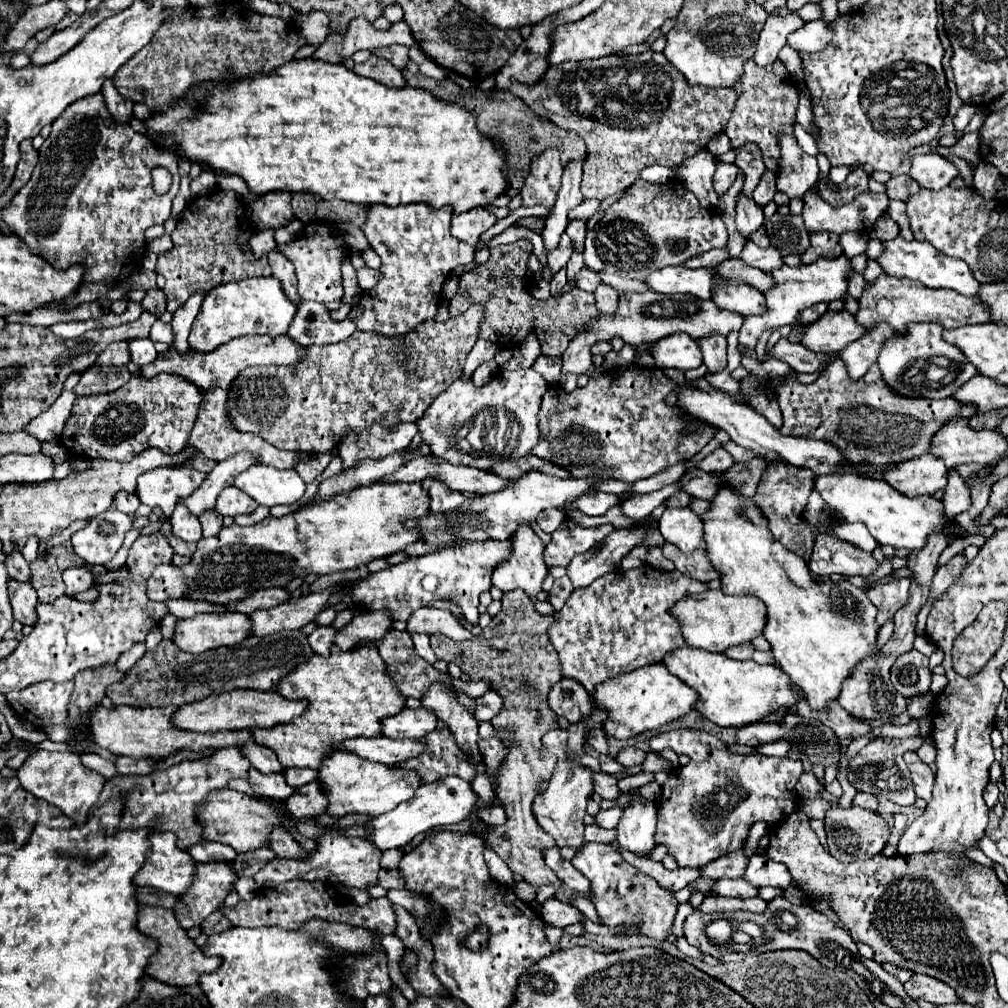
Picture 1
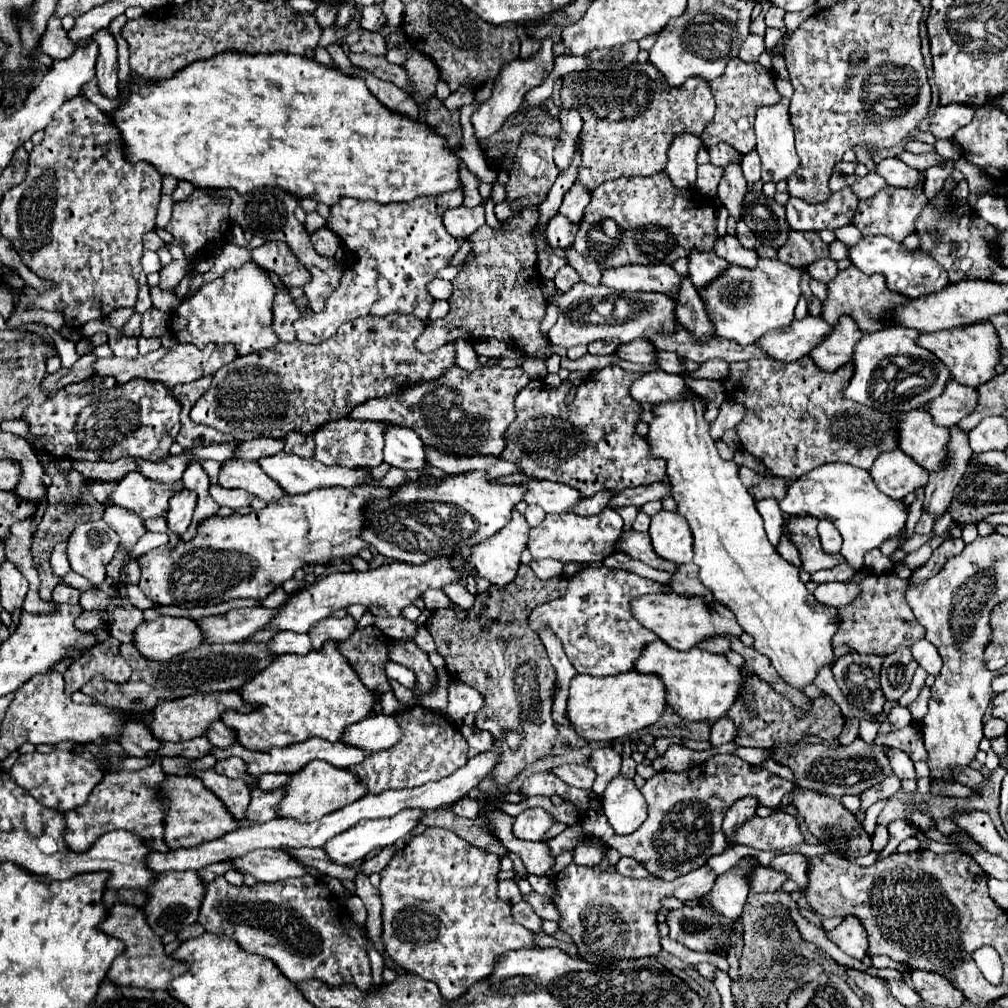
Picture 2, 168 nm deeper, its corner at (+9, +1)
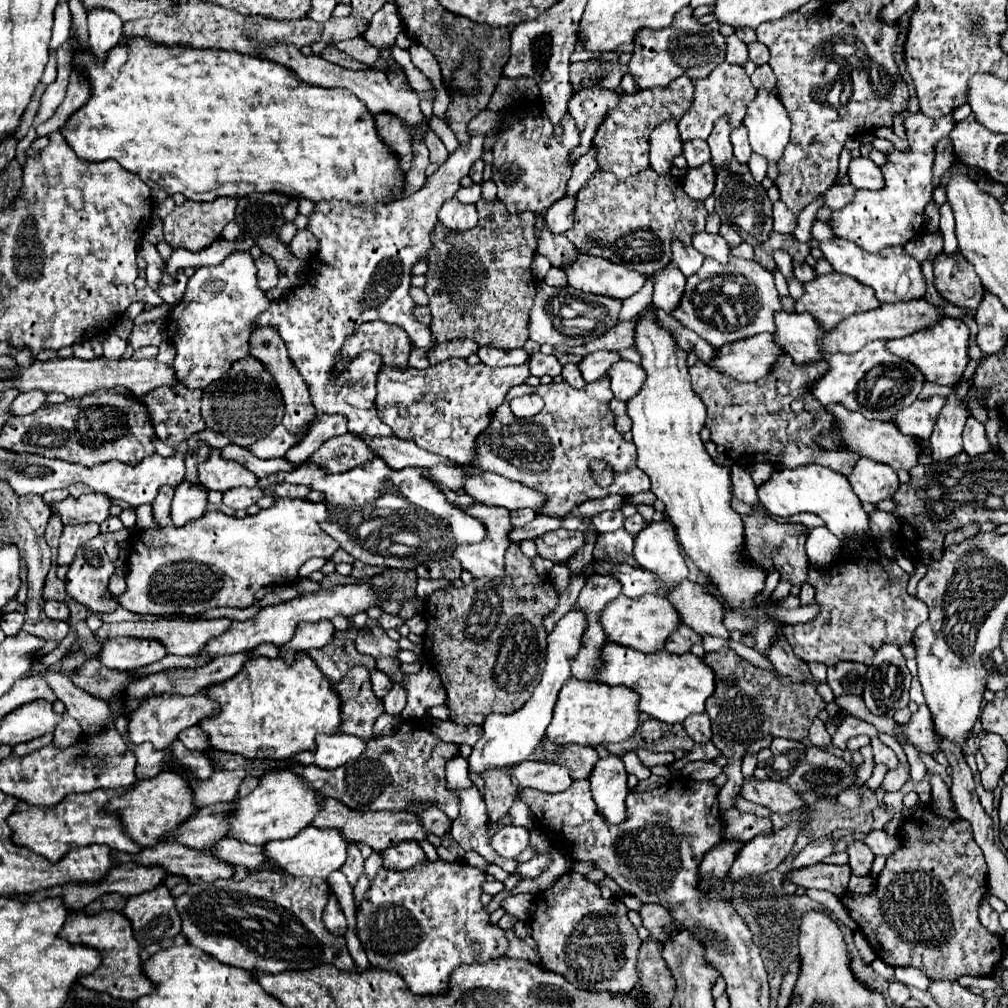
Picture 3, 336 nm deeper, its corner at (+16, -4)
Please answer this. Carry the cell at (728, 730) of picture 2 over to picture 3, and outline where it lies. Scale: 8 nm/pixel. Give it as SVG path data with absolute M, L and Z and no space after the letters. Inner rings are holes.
M694 713L684 723L684 731L694 739L694 743L706 743L712 739L710 717L706 713Z

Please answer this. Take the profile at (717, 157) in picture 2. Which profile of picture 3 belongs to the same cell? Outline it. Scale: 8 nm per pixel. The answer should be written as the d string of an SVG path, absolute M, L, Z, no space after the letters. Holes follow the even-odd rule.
M694 139L694 141L686 141L684 149L682 149L688 167L698 167L706 161L710 161L710 149L708 143L702 139Z

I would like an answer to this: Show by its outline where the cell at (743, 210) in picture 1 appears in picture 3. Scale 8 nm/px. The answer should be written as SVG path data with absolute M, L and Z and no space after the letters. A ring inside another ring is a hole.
M722 115L706 139L712 151L712 165L716 169L728 167L728 161L732 159L732 143L730 143L730 121L726 115Z

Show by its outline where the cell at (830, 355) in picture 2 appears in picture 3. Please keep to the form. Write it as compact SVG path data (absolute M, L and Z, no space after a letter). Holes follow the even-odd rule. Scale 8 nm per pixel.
M776 311L774 323L776 323L774 341L798 365L824 359L824 355L820 353L820 337L824 335L824 331L814 321L814 317L810 317L810 313Z

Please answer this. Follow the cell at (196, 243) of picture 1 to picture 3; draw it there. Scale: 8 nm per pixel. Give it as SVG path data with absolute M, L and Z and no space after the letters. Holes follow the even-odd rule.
M224 197L216 199L212 203L196 203L196 201L186 201L184 205L176 207L166 219L164 219L164 241L172 245L172 249L188 249L188 251L202 251L210 247L214 241L220 239L222 229L234 221L236 215L236 197Z

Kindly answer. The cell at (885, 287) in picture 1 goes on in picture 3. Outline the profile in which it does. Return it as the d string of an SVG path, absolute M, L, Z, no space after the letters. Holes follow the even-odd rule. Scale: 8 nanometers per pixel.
M828 273L828 275L816 275L812 281L804 283L804 295L796 301L796 311L808 311L818 321L818 325L824 331L828 331L828 329L836 327L842 319L846 319L854 313L876 309L878 305L880 305L880 301L876 301L872 289L860 285L856 279L852 279L848 275Z

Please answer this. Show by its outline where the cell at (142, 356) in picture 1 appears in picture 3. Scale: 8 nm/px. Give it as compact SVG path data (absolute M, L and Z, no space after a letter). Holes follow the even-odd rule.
M106 335L104 339L102 339L102 347L104 347L104 357L106 359L120 359L122 357L122 353L126 351L126 347L128 347L128 343L124 341L124 339L120 339L118 335Z

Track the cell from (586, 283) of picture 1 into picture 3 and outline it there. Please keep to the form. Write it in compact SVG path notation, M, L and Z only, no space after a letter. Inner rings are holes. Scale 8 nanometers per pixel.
M552 267L546 277L544 277L544 283L546 285L552 285L552 287L566 287L566 277L564 277L564 271L558 269L558 267Z

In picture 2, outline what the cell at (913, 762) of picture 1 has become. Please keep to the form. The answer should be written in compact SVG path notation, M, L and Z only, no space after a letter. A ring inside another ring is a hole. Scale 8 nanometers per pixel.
M889 750L889 762L891 762L891 768L895 772L895 776L899 780L915 780L915 768L913 768L913 760L903 752L903 750Z

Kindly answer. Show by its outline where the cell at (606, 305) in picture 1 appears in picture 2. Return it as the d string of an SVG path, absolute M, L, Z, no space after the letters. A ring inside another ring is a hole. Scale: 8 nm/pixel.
M573 248L567 250L567 260L579 272L579 276L585 284L589 284L589 286L601 284L601 268L599 268L599 264L595 264L595 260L587 260L587 258L579 256Z

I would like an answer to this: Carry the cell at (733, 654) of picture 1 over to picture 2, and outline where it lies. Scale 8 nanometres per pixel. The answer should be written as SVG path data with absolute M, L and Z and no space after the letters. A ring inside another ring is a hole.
M713 636L711 640L705 640L703 644L699 644L699 648L707 650L707 652L713 652L713 654L725 654L725 652L731 650L729 640L723 638L723 636Z

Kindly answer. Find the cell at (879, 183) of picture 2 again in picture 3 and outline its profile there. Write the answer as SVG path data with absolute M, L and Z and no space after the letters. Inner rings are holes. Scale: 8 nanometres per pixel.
M832 185L832 187L822 195L824 207L828 207L828 209L832 209L832 211L842 209L848 201L852 201L854 191L856 191L856 189L852 189L852 185Z

